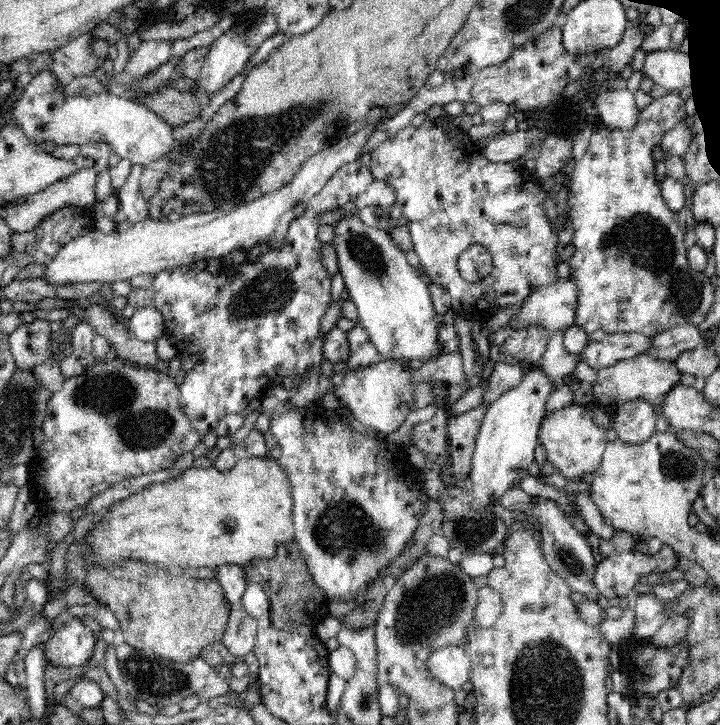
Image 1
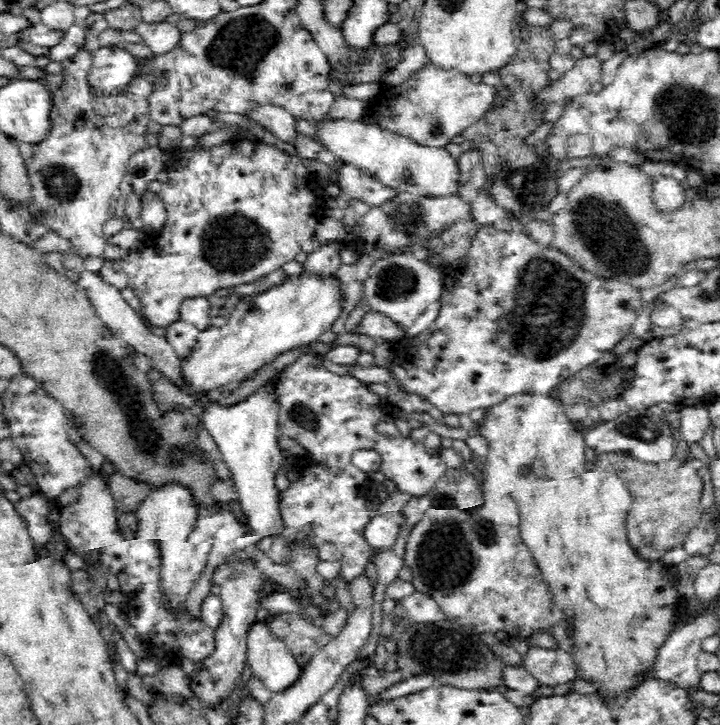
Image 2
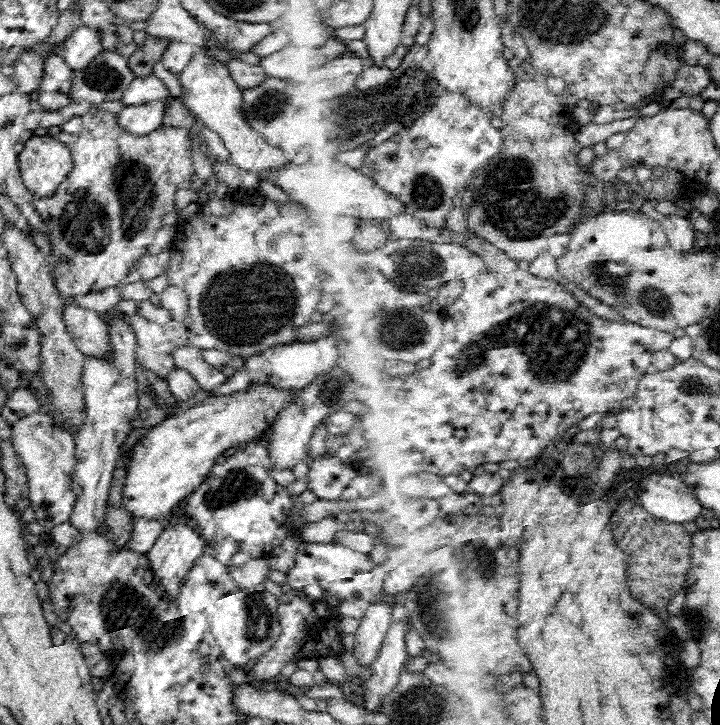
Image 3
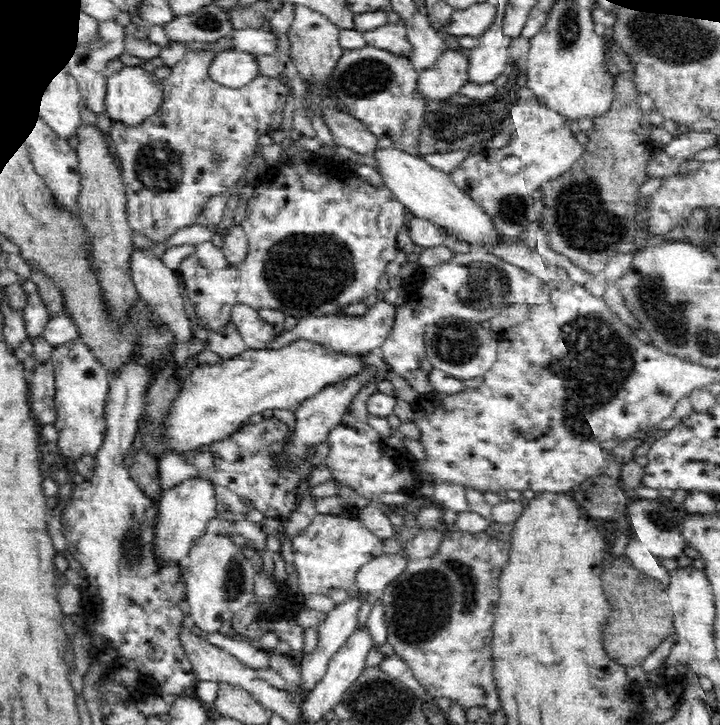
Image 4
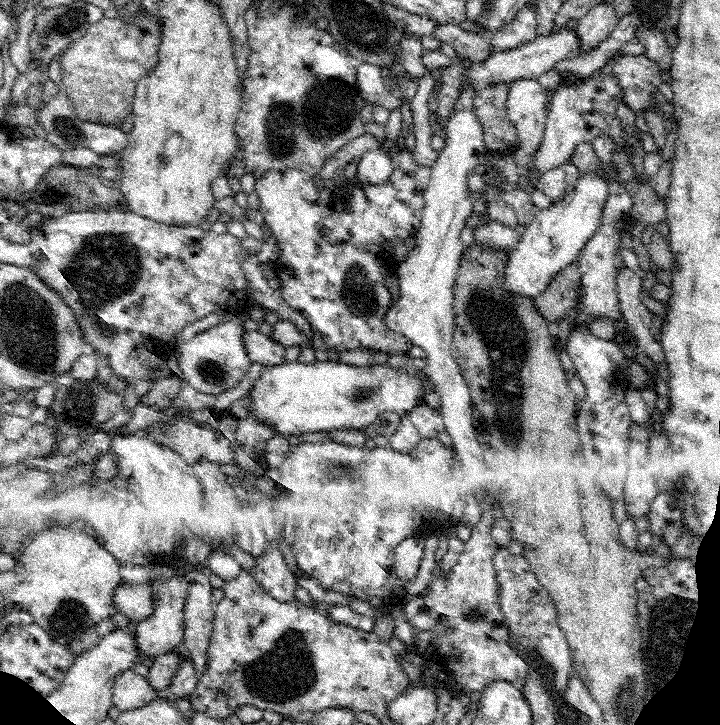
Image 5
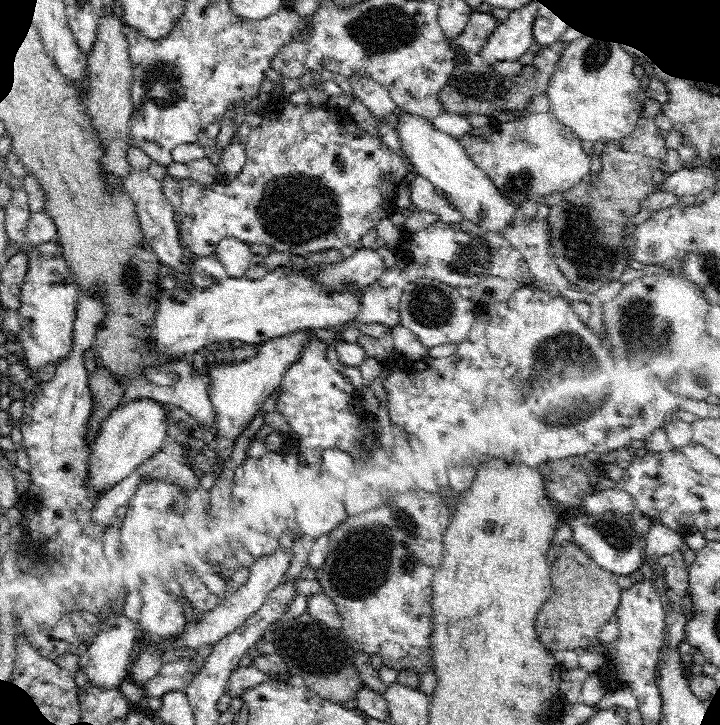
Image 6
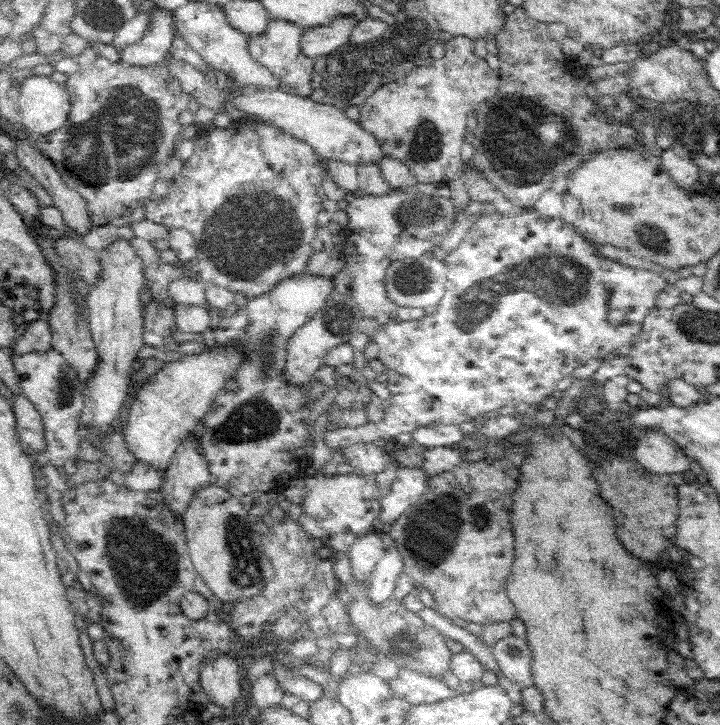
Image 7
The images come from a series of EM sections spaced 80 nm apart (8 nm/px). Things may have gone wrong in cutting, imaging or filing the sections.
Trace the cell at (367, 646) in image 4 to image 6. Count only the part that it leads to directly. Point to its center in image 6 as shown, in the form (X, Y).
(203, 693)

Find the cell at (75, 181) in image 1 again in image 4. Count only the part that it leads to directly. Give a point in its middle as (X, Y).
(230, 701)

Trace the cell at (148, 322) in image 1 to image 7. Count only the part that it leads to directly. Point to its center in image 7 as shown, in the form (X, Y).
(409, 484)

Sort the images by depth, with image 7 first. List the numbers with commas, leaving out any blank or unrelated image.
7, 3, 4, 6, 2, 5, 1

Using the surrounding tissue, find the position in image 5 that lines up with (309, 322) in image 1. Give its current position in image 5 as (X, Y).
(315, 317)

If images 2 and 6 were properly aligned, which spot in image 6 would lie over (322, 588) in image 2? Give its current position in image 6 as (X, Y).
(231, 548)

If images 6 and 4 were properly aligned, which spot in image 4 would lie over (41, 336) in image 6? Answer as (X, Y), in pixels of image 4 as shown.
(76, 440)

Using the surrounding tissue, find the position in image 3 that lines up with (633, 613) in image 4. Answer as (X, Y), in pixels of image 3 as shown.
(652, 555)

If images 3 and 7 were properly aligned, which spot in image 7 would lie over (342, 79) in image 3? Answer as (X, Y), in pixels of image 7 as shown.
(344, 29)

